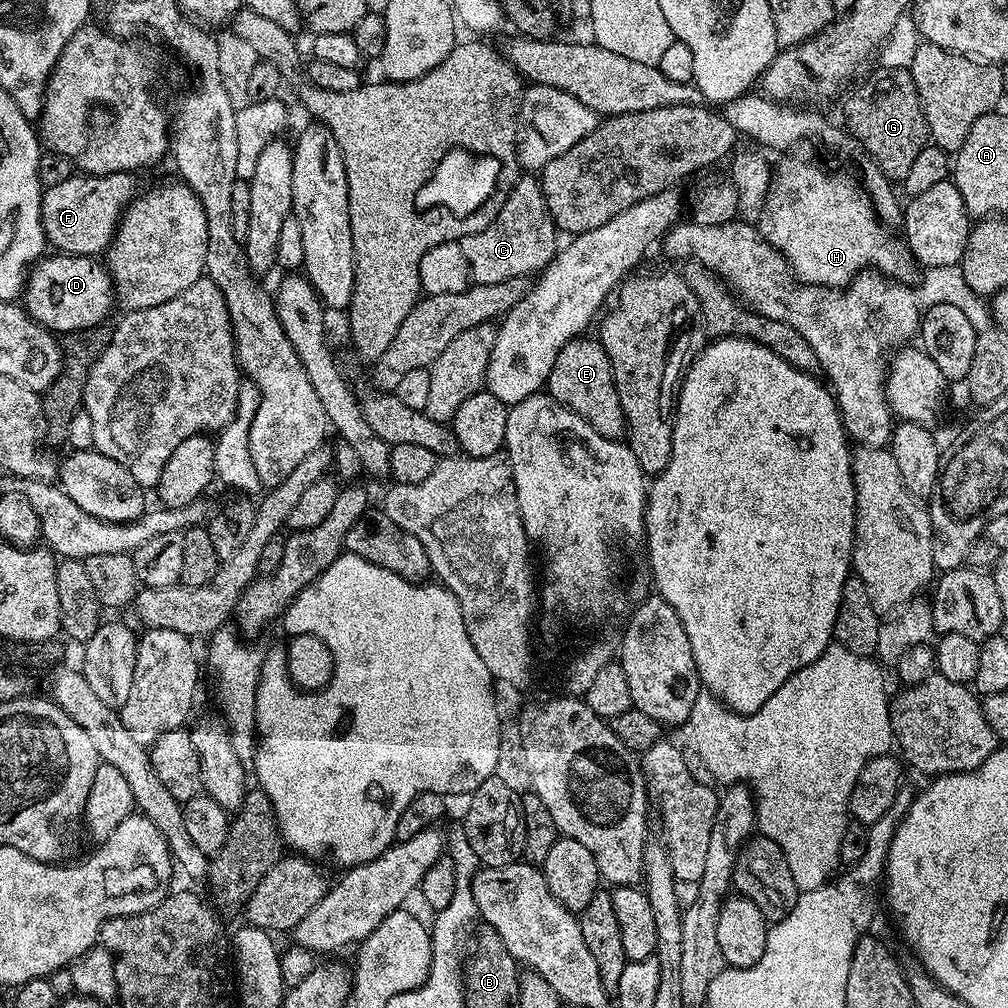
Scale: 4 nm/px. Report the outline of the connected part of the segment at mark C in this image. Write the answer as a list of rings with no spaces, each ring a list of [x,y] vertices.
[[[524,174],[517,177],[495,220],[482,231],[464,235],[459,243],[462,254],[466,255],[471,279],[477,284],[493,285],[494,282],[508,281],[512,277],[529,277],[543,271],[560,249],[558,235],[539,179],[535,175]]]

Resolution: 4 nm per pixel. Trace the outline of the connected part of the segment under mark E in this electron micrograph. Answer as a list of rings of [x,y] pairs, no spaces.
[[[574,339],[566,346],[562,346],[562,350],[558,350],[558,358],[554,358],[554,366],[550,370],[546,391],[558,403],[565,404],[570,410],[574,410],[574,414],[590,422],[590,426],[594,426],[598,434],[611,440],[620,440],[625,435],[626,425],[610,358],[599,339],[588,339]]]

